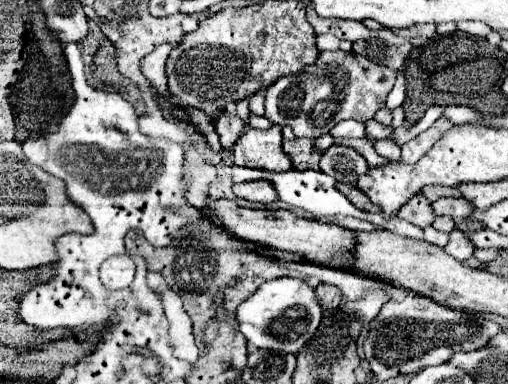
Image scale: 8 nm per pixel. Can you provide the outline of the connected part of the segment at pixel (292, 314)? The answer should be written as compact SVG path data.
M278 277L262 283L256 293L236 309L236 317L240 323L238 329L250 345L258 349L298 353L300 347L318 329L322 321L322 305L316 291L306 281L294 277Z

